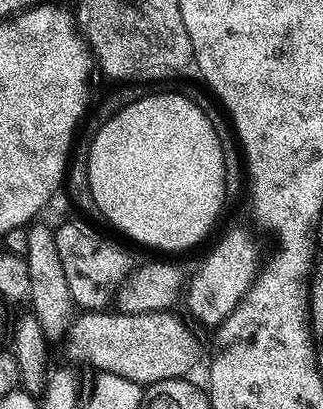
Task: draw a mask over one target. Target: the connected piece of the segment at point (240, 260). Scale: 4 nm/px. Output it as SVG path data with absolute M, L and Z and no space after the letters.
M230 230L210 250L210 255L198 266L194 275L189 275L184 290L184 302L190 314L198 322L217 328L242 302L247 291L260 274L258 246L246 230Z

